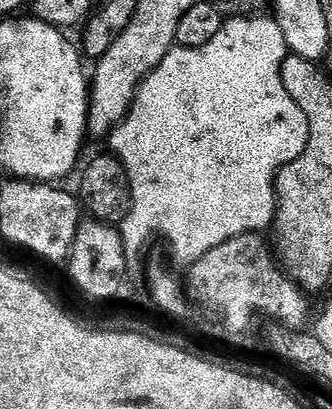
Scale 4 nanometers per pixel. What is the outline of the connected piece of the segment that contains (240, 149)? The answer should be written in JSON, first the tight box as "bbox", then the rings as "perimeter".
{"bbox":[110,17,308,269],"perimeter":[[[232,17],[218,29],[218,33],[211,41],[206,41],[198,50],[173,46],[170,53],[166,53],[163,61],[140,82],[140,89],[136,92],[136,101],[118,126],[112,128],[110,136],[111,154],[126,169],[126,177],[132,194],[132,204],[124,222],[119,224],[118,230],[124,242],[125,253],[129,260],[135,261],[148,247],[148,242],[157,235],[164,239],[172,259],[183,269],[191,268],[210,249],[218,249],[222,241],[230,241],[230,237],[264,233],[273,226],[276,218],[276,175],[290,161],[294,161],[306,149],[308,140],[308,122],[306,113],[294,105],[294,97],[286,93],[286,85],[282,85],[282,61],[290,54],[286,45],[286,37],[282,37],[282,29],[276,24],[275,18],[268,17]]]}

